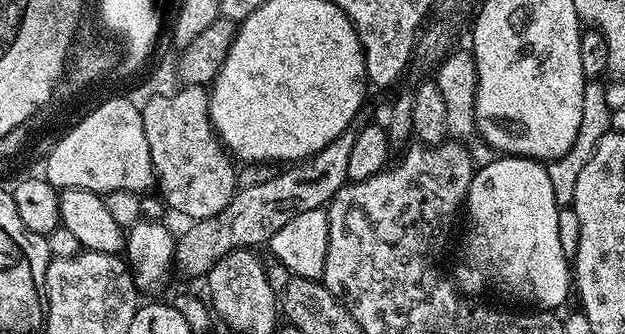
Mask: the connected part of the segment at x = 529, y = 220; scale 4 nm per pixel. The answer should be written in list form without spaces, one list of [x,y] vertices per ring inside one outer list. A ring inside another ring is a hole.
[[[507,155],[505,157],[494,157],[491,163],[486,163],[475,170],[470,188],[466,194],[466,202],[464,204],[464,219],[466,223],[466,236],[462,239],[462,264],[458,267],[458,275],[456,274],[456,283],[459,288],[467,296],[478,297],[481,291],[499,291],[502,295],[507,295],[510,299],[519,299],[522,305],[533,305],[538,309],[558,309],[566,297],[572,293],[572,263],[566,257],[564,250],[560,247],[559,238],[559,222],[557,213],[559,210],[556,197],[552,193],[552,180],[549,179],[545,166],[536,159],[523,159],[520,155]]]

